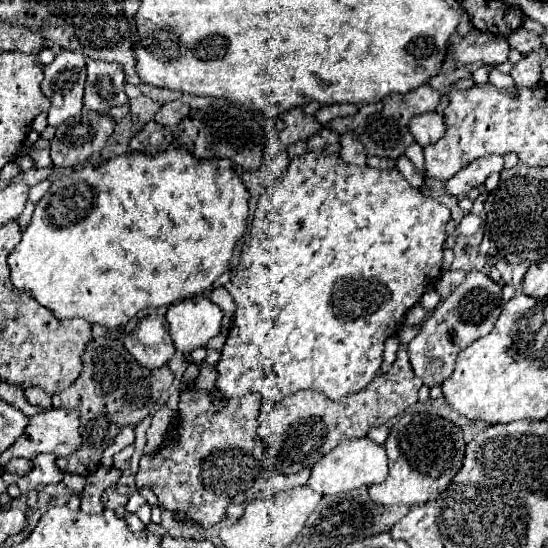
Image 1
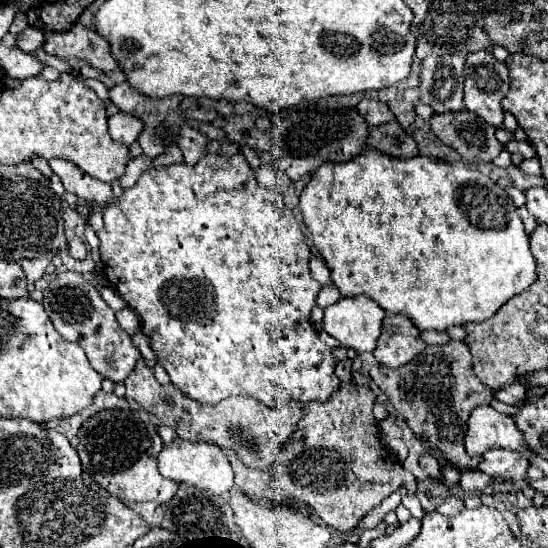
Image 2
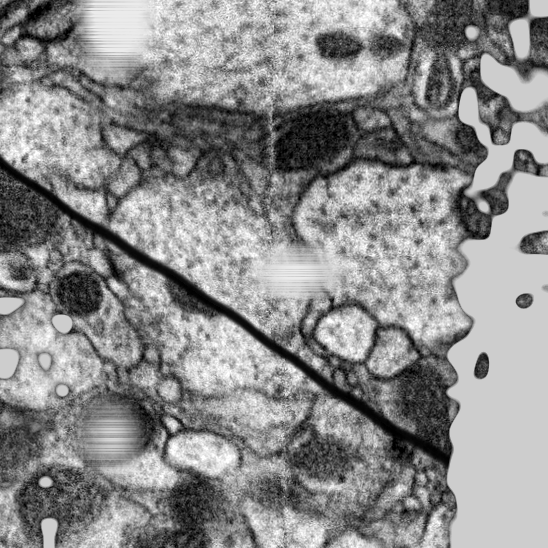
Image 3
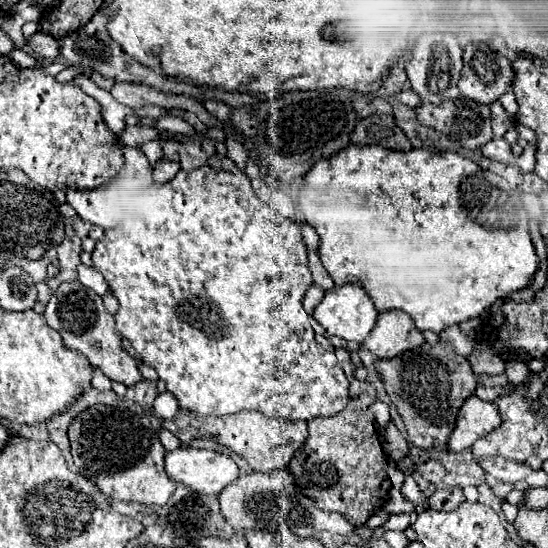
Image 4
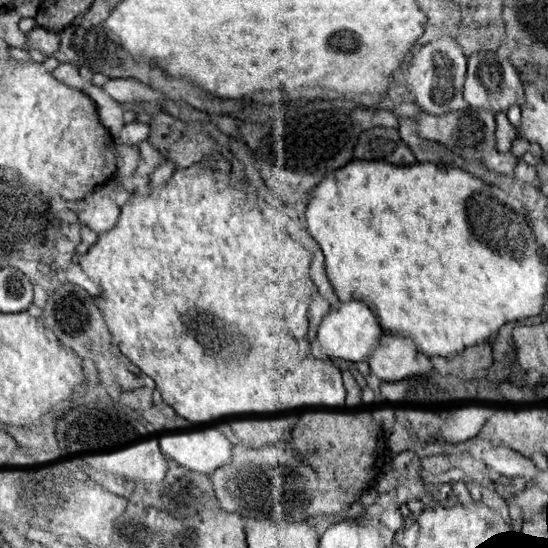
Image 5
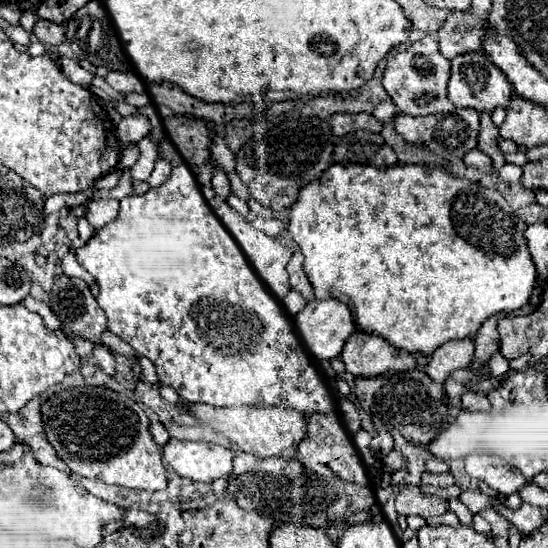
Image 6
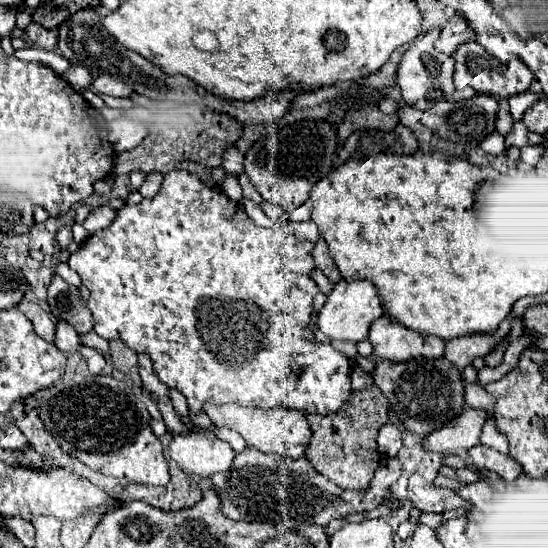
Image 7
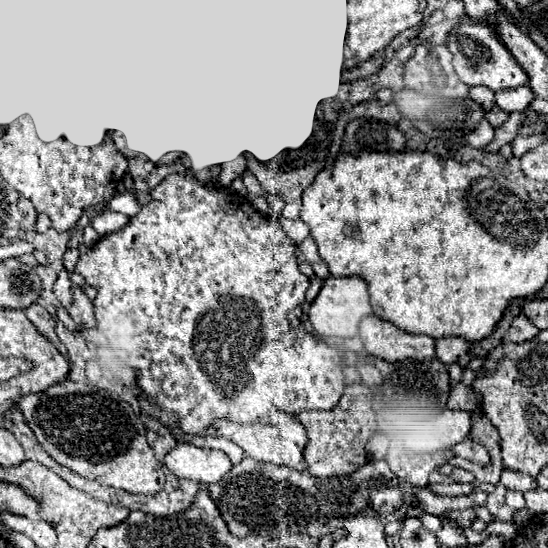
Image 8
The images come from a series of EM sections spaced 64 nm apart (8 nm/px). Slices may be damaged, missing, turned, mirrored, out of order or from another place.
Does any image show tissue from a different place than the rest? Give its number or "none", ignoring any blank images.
none

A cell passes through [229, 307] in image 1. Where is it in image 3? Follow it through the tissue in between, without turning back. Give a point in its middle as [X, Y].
[322, 303]

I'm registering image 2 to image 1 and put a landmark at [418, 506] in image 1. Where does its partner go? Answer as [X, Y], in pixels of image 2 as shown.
[129, 506]

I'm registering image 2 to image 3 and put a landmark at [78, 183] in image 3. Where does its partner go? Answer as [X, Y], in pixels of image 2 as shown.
[84, 173]

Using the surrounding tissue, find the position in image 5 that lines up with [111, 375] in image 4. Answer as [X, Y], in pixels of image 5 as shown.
[107, 380]

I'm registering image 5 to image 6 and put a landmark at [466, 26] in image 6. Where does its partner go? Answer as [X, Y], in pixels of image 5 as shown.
[480, 22]

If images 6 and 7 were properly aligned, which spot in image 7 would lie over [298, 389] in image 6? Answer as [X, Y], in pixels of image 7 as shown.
[298, 387]

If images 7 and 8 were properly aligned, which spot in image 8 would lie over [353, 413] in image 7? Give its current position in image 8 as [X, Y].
[343, 411]

